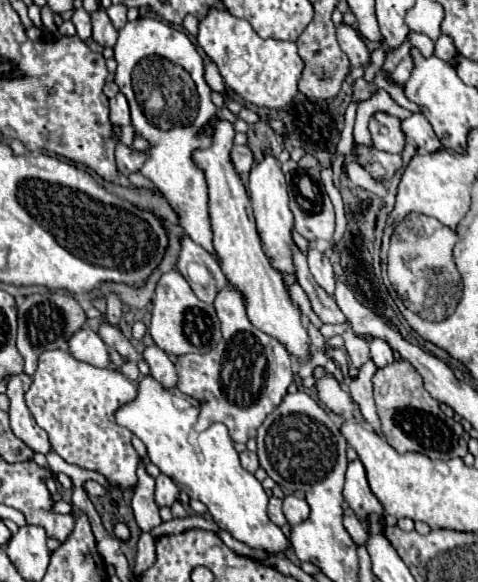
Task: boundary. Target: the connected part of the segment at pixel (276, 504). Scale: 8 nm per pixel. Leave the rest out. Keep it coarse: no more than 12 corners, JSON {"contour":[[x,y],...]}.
{"contour":[[270,497],[268,517],[272,523],[286,523],[282,513],[282,499]]}

